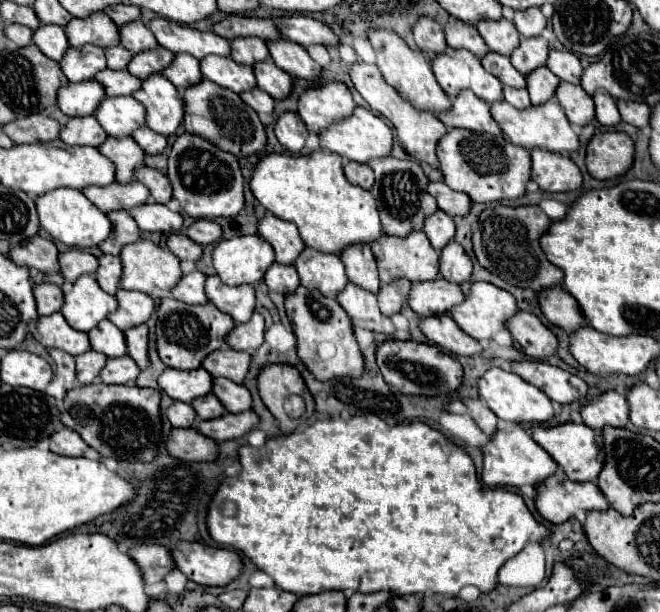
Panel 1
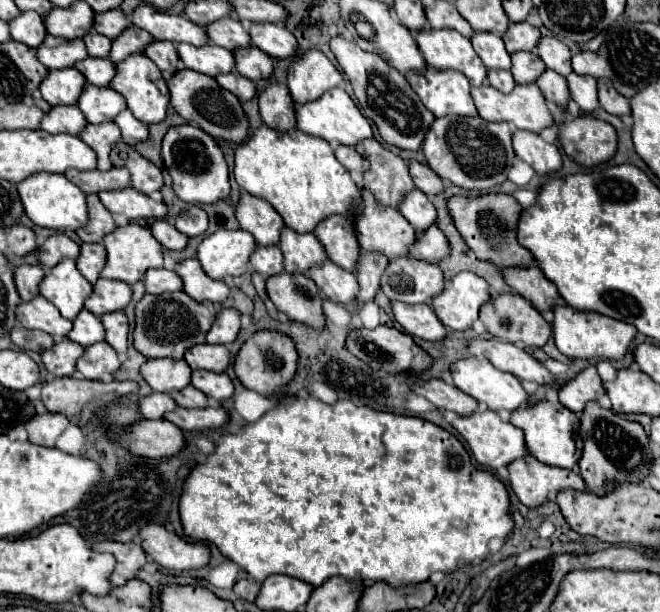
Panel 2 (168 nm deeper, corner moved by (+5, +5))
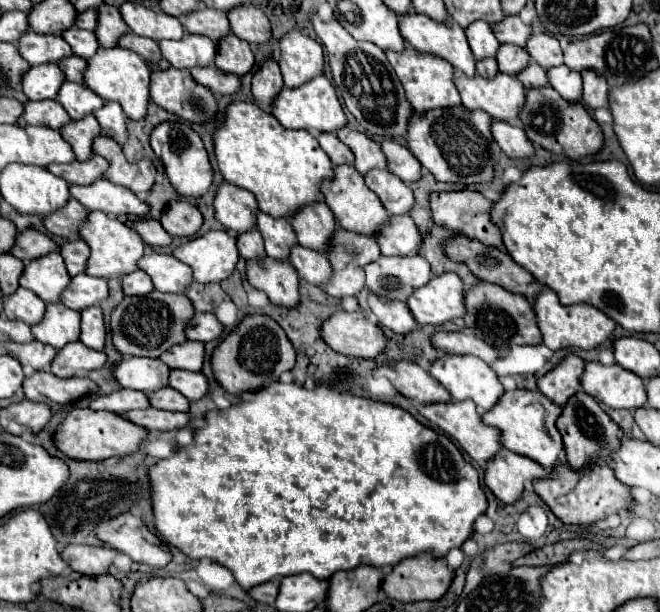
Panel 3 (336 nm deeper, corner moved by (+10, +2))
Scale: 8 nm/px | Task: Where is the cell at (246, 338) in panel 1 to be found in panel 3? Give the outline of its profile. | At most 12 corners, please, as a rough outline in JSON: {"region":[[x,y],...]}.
{"region":[[194,313],[186,327],[190,341],[214,341],[222,323],[214,313]]}

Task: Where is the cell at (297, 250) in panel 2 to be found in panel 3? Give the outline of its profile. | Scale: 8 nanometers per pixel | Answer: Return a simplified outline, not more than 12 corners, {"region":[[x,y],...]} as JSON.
{"region":[[260,211],[256,227],[266,255],[288,259],[298,243],[292,225]]}

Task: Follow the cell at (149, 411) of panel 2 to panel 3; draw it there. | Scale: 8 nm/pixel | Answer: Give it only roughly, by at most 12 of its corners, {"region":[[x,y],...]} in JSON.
{"region":[[118,389],[90,401],[94,411],[146,409],[142,391]]}

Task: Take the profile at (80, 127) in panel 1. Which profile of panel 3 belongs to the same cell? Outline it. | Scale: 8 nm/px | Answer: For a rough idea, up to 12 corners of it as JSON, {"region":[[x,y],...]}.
{"region":[[26,101],[20,127],[60,129],[70,121],[64,107],[52,101]]}

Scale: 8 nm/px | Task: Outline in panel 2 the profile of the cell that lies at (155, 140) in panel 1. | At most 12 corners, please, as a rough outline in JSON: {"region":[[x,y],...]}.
{"region":[[129,110],[115,118],[123,142],[139,144],[149,138],[149,126]]}

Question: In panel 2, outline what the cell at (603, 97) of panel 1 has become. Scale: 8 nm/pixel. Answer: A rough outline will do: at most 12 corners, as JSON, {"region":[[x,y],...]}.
{"region":[[567,76],[571,98],[581,110],[593,112],[597,80],[593,76]]}

